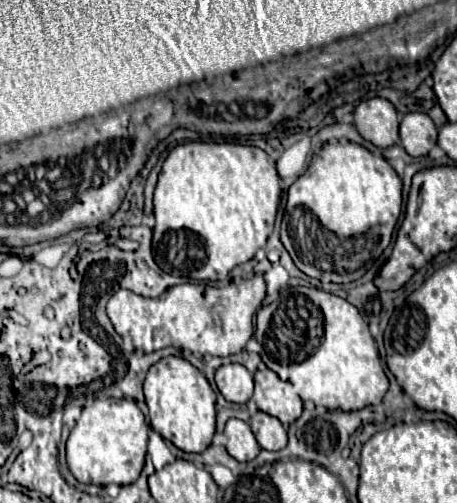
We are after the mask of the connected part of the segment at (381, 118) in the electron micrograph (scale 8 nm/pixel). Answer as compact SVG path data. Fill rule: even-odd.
M385 98L363 100L353 112L357 132L379 148L389 148L399 140L399 118L393 104Z

